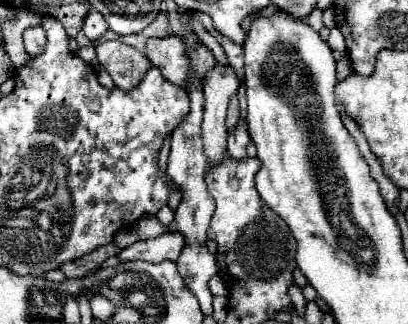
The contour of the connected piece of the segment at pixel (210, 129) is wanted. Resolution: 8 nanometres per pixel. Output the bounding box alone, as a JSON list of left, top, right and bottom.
[203,62,239,164]

